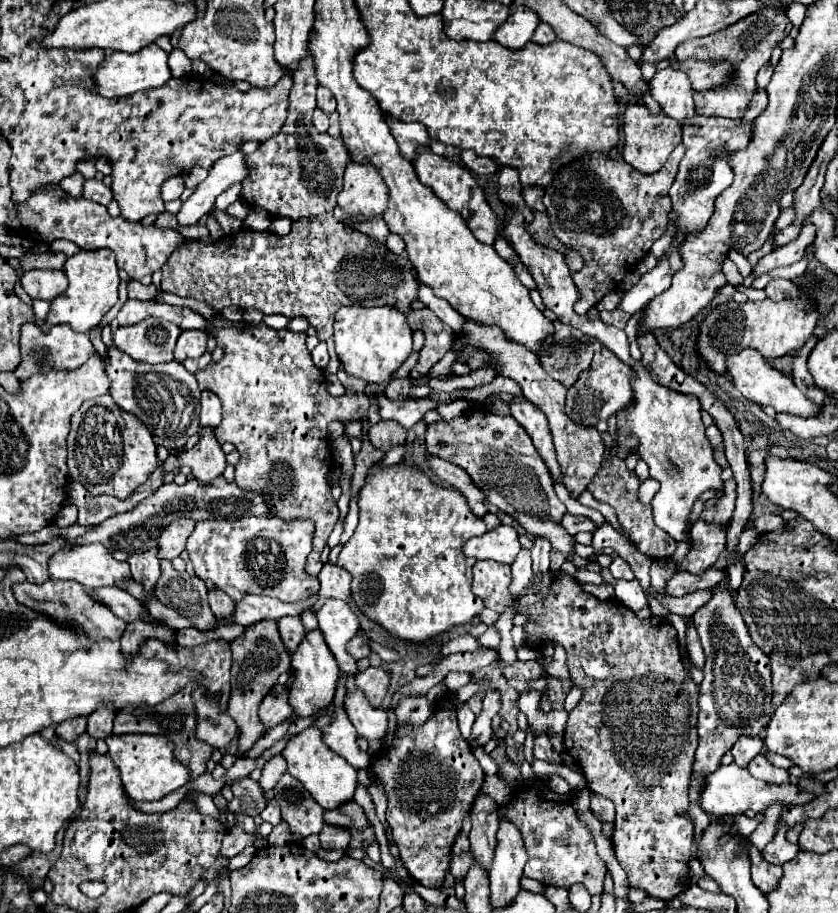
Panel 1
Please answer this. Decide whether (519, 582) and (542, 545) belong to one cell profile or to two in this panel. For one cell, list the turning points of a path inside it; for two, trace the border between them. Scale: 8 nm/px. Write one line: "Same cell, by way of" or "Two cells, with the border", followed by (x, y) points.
Two cells, with the border (529, 550), (532, 559), (532, 572), (534, 578)

